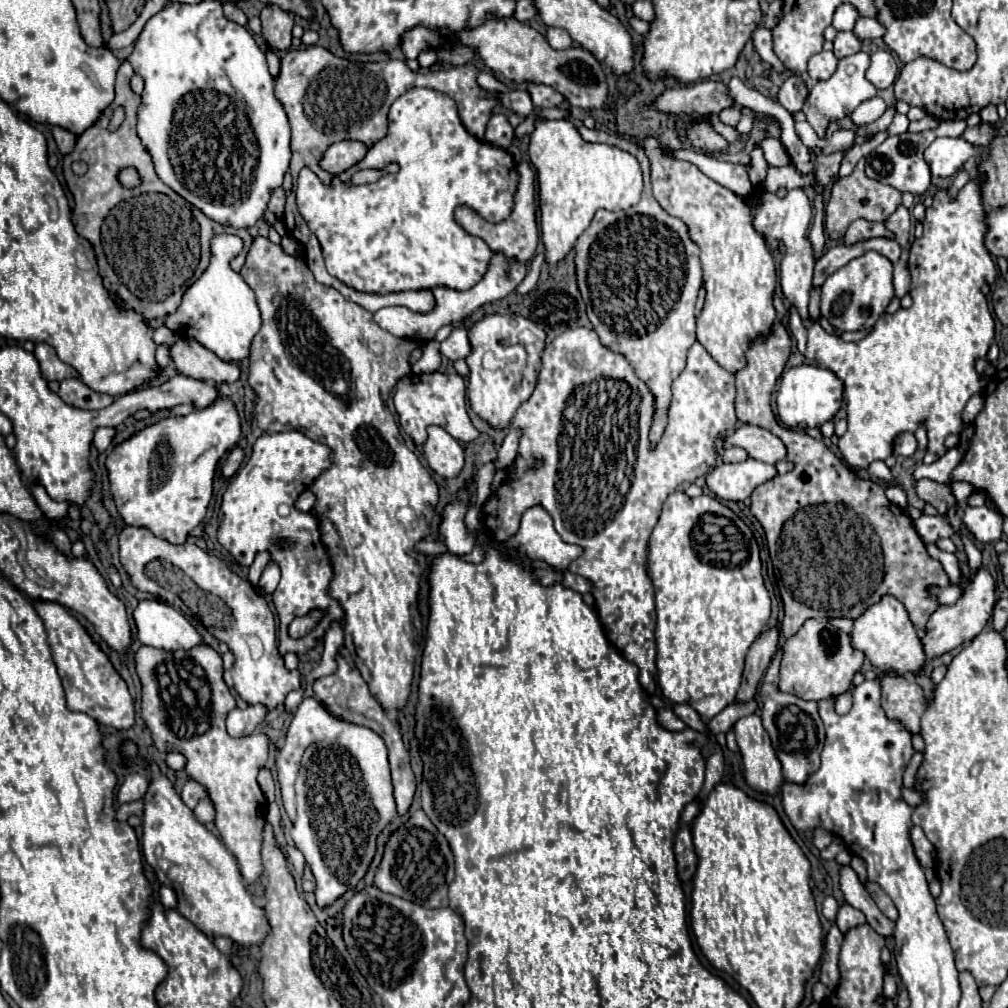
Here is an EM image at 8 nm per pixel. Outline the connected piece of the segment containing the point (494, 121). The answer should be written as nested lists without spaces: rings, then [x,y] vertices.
[[[500,113],[492,115],[490,121],[488,121],[483,140],[496,145],[496,147],[508,149],[512,145],[512,139],[514,139],[514,127],[506,119],[506,115],[500,115]]]

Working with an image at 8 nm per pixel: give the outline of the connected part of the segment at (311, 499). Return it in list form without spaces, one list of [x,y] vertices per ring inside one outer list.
[[[306,489],[306,491],[296,499],[296,507],[298,507],[300,511],[312,511],[314,503],[316,503],[316,495],[314,495],[312,489]]]

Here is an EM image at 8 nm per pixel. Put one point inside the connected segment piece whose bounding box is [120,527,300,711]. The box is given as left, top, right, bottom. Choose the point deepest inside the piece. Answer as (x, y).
(202, 586)

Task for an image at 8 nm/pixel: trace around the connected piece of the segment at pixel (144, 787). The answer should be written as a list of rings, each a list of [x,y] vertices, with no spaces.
[[[130,773],[126,777],[126,781],[122,783],[122,787],[118,789],[118,801],[120,803],[128,803],[128,801],[136,801],[140,797],[146,795],[148,791],[148,777],[142,773]]]

